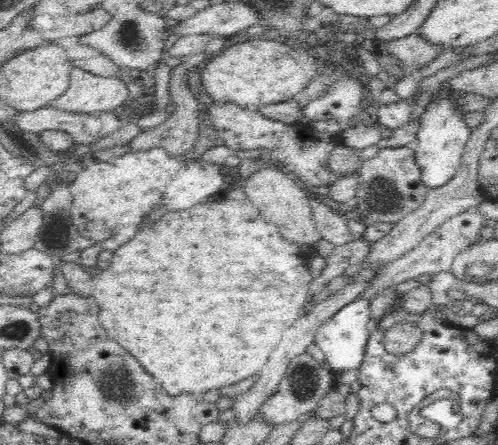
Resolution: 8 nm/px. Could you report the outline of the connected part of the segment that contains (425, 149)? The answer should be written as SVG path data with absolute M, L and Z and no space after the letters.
M441 94L434 99L419 118L417 132L418 144L415 148L415 159L422 172L422 181L431 189L447 184L459 172L464 146L468 142L472 129L464 122L466 111L456 109L455 100L458 94Z

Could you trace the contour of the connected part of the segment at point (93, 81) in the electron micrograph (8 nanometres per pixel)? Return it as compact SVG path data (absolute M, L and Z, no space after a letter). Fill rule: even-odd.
M73 67L67 91L52 100L54 108L73 113L108 112L121 108L128 98L126 83Z

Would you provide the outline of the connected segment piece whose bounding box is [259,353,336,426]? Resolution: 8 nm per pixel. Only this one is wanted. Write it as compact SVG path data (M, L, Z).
M308 353L301 354L291 360L282 382L276 392L262 404L259 412L266 423L276 426L282 423L298 420L304 413L314 411L319 402L336 387L334 372L326 362L319 362Z

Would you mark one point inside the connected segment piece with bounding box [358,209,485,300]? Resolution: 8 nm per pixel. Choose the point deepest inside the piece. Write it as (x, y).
(436, 252)

